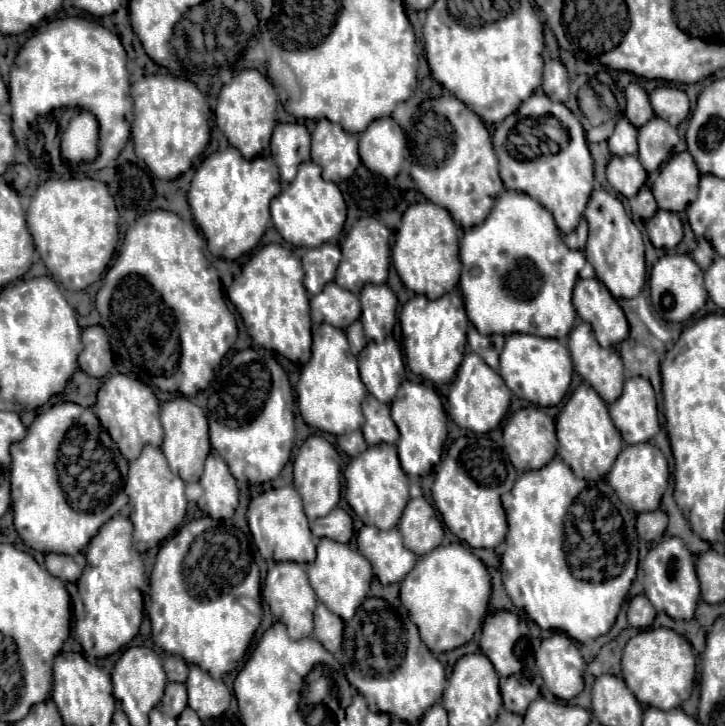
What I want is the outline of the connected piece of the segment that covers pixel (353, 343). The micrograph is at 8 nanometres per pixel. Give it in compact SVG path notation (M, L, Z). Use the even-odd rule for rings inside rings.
M359 320L353 322L353 324L345 330L345 334L347 334L347 340L349 340L351 352L357 356L357 354L363 350L363 346L367 344L367 338L365 338L365 334L363 334L363 326L361 326L361 322L359 322Z

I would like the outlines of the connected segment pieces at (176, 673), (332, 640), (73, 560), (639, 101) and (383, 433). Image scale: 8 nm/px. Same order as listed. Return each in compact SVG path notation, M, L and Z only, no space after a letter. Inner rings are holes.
M165 656L163 668L167 672L167 678L171 682L185 682L187 680L187 670L189 666L179 658L179 656Z
M321 602L315 610L313 638L319 640L331 654L335 654L343 642L343 620L337 614L331 614L331 610L327 610L327 606L323 606Z
M47 554L45 556L45 568L49 574L55 574L61 582L77 582L85 566L85 556L65 556L65 554Z
M629 84L625 88L625 98L627 98L625 116L627 116L627 120L635 128L647 124L653 118L653 110L651 110L651 104L649 104L649 96L647 96L647 92L639 84Z
M367 394L363 400L363 414L365 414L363 436L369 446L381 444L381 442L395 444L399 440L399 430L395 430L395 422L391 422L391 412L387 404Z

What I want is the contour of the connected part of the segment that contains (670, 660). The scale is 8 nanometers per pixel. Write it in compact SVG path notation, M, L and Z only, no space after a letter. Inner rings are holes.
M669 628L645 630L633 636L623 650L623 680L641 704L655 706L659 710L671 710L681 706L693 690L695 682L695 654L687 638Z

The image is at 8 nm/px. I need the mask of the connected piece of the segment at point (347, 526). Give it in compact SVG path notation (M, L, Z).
M335 508L331 514L311 522L311 532L319 538L331 538L345 544L353 536L353 520L343 508Z

